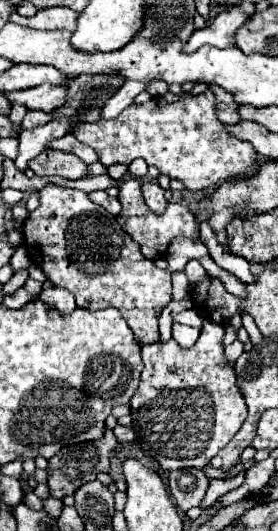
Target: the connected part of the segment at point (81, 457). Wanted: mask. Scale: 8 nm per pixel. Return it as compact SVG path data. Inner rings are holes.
M105 430L103 438L99 438L99 440L75 444L75 446L65 446L63 450L59 450L59 454L55 454L55 458L51 458L49 466L47 466L47 474L49 474L47 484L49 484L51 496L63 498L67 494L75 494L75 490L79 486L95 480L97 472L109 472L109 464L111 464L109 454L115 450L115 446L117 446L117 440L115 440L113 432Z

